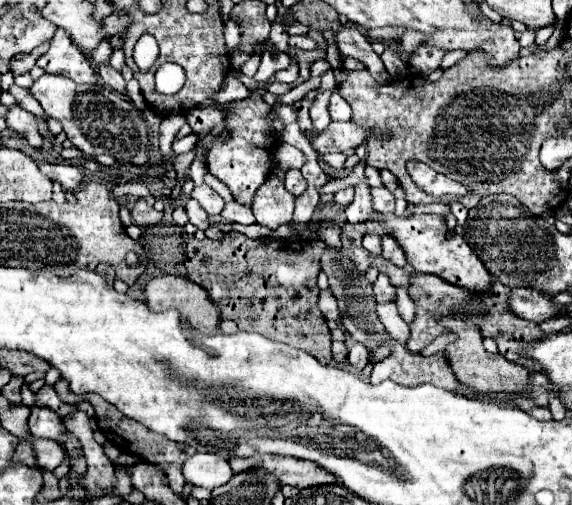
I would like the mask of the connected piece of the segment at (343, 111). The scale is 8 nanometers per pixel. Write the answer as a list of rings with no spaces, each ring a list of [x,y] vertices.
[[[334,92],[332,100],[330,100],[330,116],[332,116],[332,120],[350,120],[352,118],[350,104],[338,92]]]

